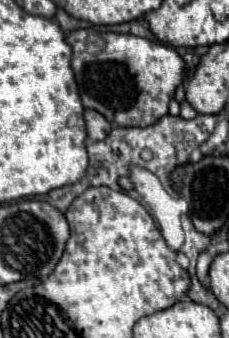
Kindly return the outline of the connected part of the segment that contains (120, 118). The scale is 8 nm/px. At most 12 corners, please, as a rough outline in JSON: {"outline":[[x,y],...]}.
{"outline":[[73,30],[85,108],[151,126],[183,58],[131,34]]}

